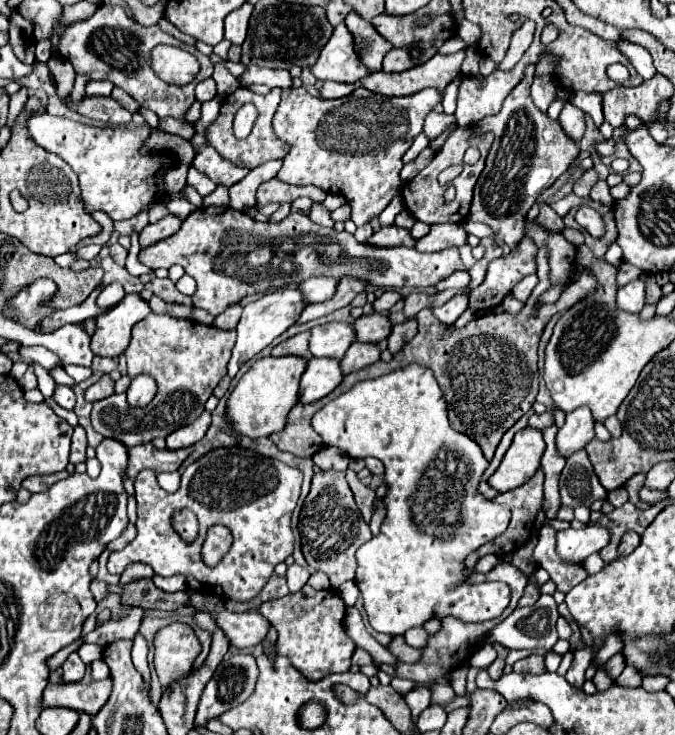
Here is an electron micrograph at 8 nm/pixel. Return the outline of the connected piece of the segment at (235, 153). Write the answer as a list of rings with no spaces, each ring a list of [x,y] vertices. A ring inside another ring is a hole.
[[[239,87],[235,93],[231,93],[231,95],[223,101],[221,111],[219,111],[219,117],[217,117],[215,123],[212,123],[207,129],[207,142],[219,151],[221,157],[225,157],[227,161],[231,161],[233,165],[241,165],[241,167],[249,167],[249,169],[253,169],[253,167],[257,167],[257,165],[261,165],[261,163],[265,163],[265,161],[271,161],[271,159],[283,159],[285,153],[289,151],[289,147],[287,147],[283,141],[279,141],[279,139],[275,137],[273,129],[271,129],[271,119],[273,119],[273,113],[275,113],[279,101],[281,101],[281,89],[271,89],[267,95],[257,95],[257,93],[249,91],[247,87]],[[247,101],[257,107],[259,117],[257,117],[257,121],[255,121],[255,125],[253,125],[253,131],[249,133],[247,139],[235,139],[235,137],[233,137],[233,131],[231,131],[233,117],[235,117],[235,113],[237,113]]]

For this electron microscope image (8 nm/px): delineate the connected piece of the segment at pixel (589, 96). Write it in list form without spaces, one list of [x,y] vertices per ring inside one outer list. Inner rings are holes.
[[[573,93],[569,97],[569,101],[579,107],[583,113],[591,115],[591,119],[595,121],[597,127],[601,127],[603,123],[603,113],[601,113],[601,97],[597,93]]]

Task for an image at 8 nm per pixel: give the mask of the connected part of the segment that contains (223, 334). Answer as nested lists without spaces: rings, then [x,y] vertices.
[[[149,313],[131,331],[131,341],[125,349],[127,375],[151,375],[157,383],[157,395],[145,409],[105,407],[105,401],[93,403],[91,425],[103,437],[113,437],[127,447],[149,443],[155,437],[167,437],[179,427],[193,423],[203,411],[205,401],[227,373],[231,349],[235,345],[235,331],[221,331],[217,327],[201,325],[189,319]]]

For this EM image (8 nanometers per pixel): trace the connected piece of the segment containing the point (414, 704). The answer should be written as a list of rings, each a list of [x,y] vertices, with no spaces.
[[[415,687],[415,689],[407,691],[407,693],[403,695],[403,699],[405,699],[405,703],[411,707],[413,719],[417,719],[419,713],[429,707],[429,689],[427,689],[427,687]]]

